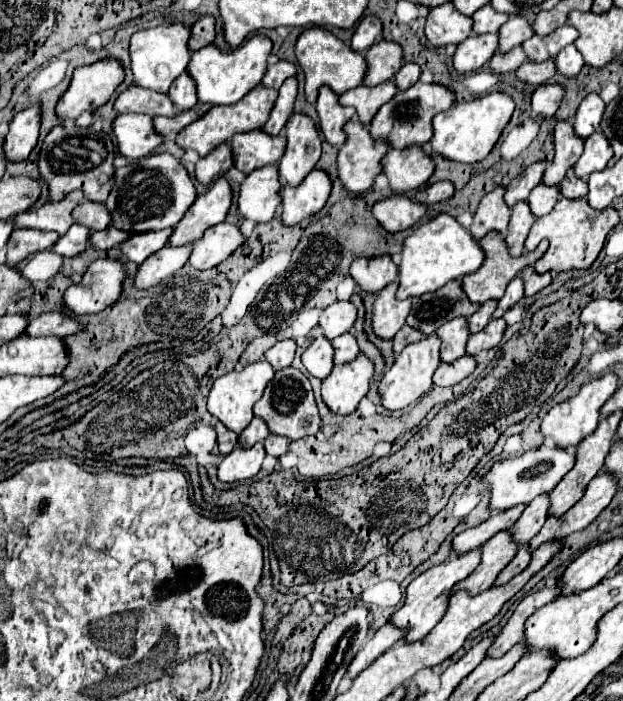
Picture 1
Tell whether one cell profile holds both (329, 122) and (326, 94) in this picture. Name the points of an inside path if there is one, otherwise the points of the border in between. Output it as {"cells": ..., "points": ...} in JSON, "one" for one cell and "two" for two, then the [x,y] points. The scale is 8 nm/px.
{"cells":"one","points":[[324,116]]}

